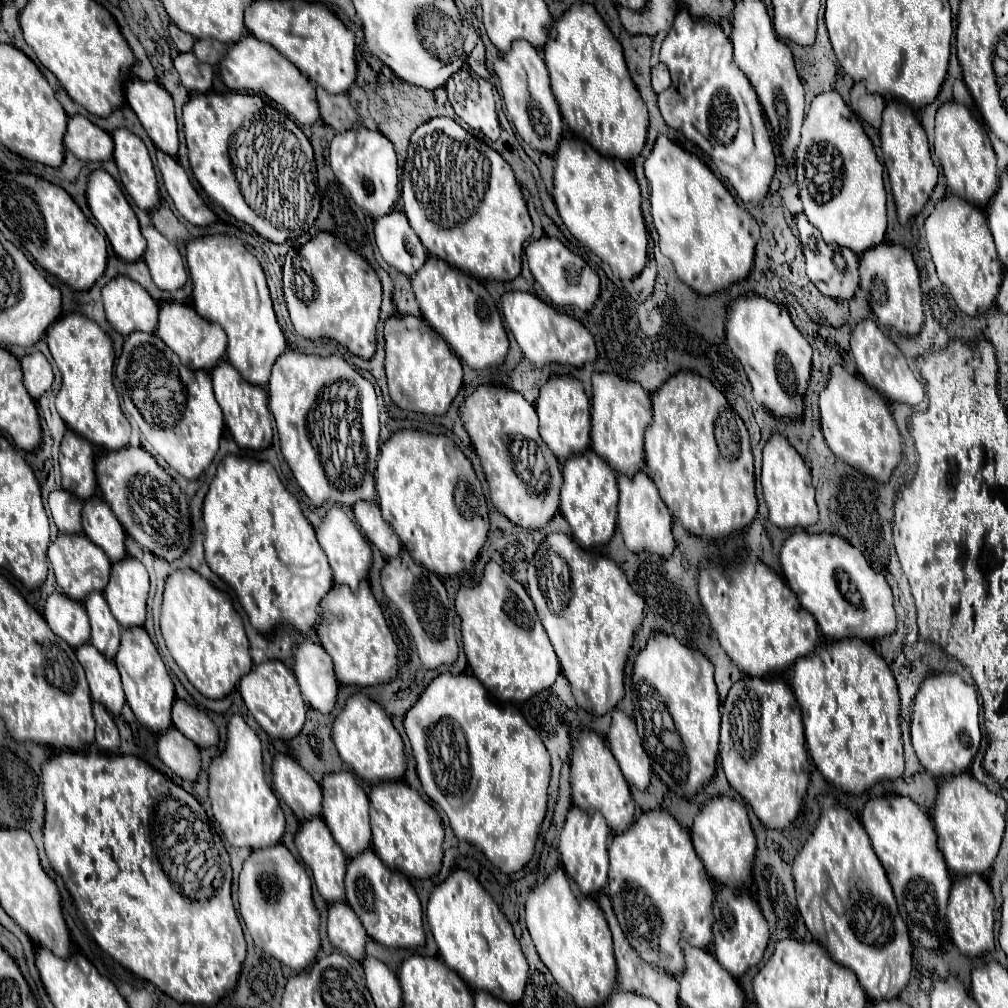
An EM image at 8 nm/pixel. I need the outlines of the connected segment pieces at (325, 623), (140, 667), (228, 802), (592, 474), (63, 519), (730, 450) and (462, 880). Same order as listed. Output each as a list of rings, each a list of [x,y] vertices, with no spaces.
[[[362,581],[358,593],[350,593],[344,585],[334,585],[322,601],[318,625],[318,641],[334,661],[336,677],[342,685],[384,685],[394,681],[398,673],[398,647],[376,603],[368,581]]]
[[[122,629],[122,643],[120,651],[114,659],[120,677],[122,677],[122,687],[126,693],[126,701],[130,709],[134,711],[136,719],[140,721],[142,727],[146,727],[152,733],[164,733],[172,727],[172,705],[174,705],[174,683],[172,677],[168,675],[162,657],[158,655],[152,639],[144,629]]]
[[[232,715],[228,723],[226,751],[210,765],[208,795],[214,819],[218,819],[230,845],[260,849],[280,843],[284,835],[284,813],[280,811],[272,787],[266,783],[260,739],[240,715]]]
[[[594,451],[570,457],[562,467],[564,483],[560,489],[560,513],[572,527],[572,535],[580,547],[604,545],[610,541],[616,529],[616,505],[618,505],[618,481],[616,473]]]
[[[58,489],[50,493],[48,507],[60,533],[82,533],[82,525],[80,525],[82,505],[84,501],[80,497],[74,497],[74,493],[70,491]]]
[[[678,371],[652,395],[654,419],[646,429],[646,471],[670,513],[698,537],[720,539],[746,529],[756,513],[754,461],[744,421],[704,377]]]
[[[458,869],[450,873],[444,883],[434,887],[426,917],[442,961],[456,971],[468,987],[476,991],[482,989],[508,1005],[522,1001],[528,979],[528,961],[514,937],[512,925],[470,871]]]

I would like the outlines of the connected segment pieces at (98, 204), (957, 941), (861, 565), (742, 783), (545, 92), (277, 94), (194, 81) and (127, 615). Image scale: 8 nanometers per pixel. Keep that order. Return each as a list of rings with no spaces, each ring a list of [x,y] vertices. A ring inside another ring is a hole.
[[[104,169],[94,171],[90,175],[90,181],[88,181],[86,197],[88,197],[88,207],[90,207],[92,215],[94,215],[94,219],[104,229],[104,233],[106,233],[114,253],[118,257],[122,257],[124,261],[138,261],[138,259],[142,259],[142,253],[146,249],[146,239],[140,233],[140,225],[138,225],[138,219],[136,219],[132,207],[128,205],[126,197],[122,195],[122,191],[120,191],[118,183],[112,179],[112,175],[106,173]]]
[[[980,875],[956,879],[948,901],[948,923],[954,945],[968,957],[978,957],[994,949],[994,897],[990,885]]]
[[[794,533],[786,539],[786,543],[780,549],[780,563],[786,583],[798,595],[802,607],[806,607],[814,615],[824,637],[860,637],[864,641],[878,641],[880,637],[892,635],[896,631],[898,617],[892,605],[890,585],[868,565],[864,555],[846,539],[826,533]],[[836,577],[852,577],[852,583],[856,585],[862,597],[862,607],[854,607],[844,599]]]
[[[746,677],[732,685],[726,701],[722,703],[720,759],[730,787],[742,795],[766,829],[786,831],[790,825],[794,825],[794,821],[802,815],[802,799],[810,781],[810,761],[806,741],[802,737],[798,701],[794,701],[794,693],[784,679]]]
[[[516,41],[508,53],[502,53],[496,59],[494,73],[500,79],[506,111],[516,133],[522,137],[524,143],[530,145],[530,149],[540,151],[544,155],[554,155],[562,139],[562,115],[558,111],[558,103],[550,89],[550,79],[544,59],[528,41]]]
[[[254,35],[242,37],[238,43],[234,43],[226,57],[218,65],[220,75],[224,83],[230,89],[236,91],[246,91],[246,93],[256,93],[264,95],[276,105],[282,105],[298,123],[302,125],[316,125],[320,123],[320,109],[316,101],[316,89],[308,81],[306,75],[302,75],[286,57],[282,57],[272,45],[258,41]]]
[[[180,53],[174,59],[174,67],[180,75],[182,85],[192,93],[206,93],[212,87],[214,71],[208,63],[196,59],[194,53]]]
[[[126,557],[126,561],[120,561],[118,565],[112,565],[110,583],[104,589],[106,601],[110,605],[112,615],[122,627],[142,627],[146,619],[146,597],[148,597],[148,573],[146,567],[140,561],[134,561],[132,557]]]

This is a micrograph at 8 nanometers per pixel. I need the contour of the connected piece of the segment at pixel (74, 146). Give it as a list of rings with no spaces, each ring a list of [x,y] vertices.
[[[82,115],[68,119],[64,145],[82,161],[108,161],[114,153],[114,141],[110,133]]]

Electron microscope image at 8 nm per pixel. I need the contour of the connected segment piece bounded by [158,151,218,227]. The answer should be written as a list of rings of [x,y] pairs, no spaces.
[[[158,151],[158,167],[168,195],[172,197],[176,209],[184,219],[188,219],[192,225],[198,227],[208,227],[218,221],[218,217],[204,205],[202,197],[196,193],[188,175],[174,157],[166,155],[164,151]]]

